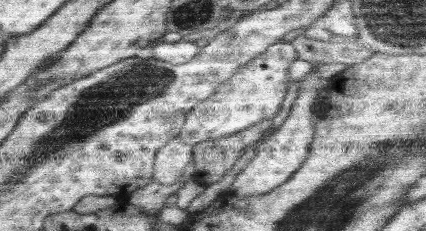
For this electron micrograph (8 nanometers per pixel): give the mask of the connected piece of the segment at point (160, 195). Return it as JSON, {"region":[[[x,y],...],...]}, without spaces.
{"region":[[[155,179],[148,180],[148,185],[131,193],[126,199],[126,203],[137,205],[146,215],[158,215],[163,208],[163,203],[170,195],[174,194],[177,189],[184,185],[183,181],[176,181],[172,185],[162,185]]]}

